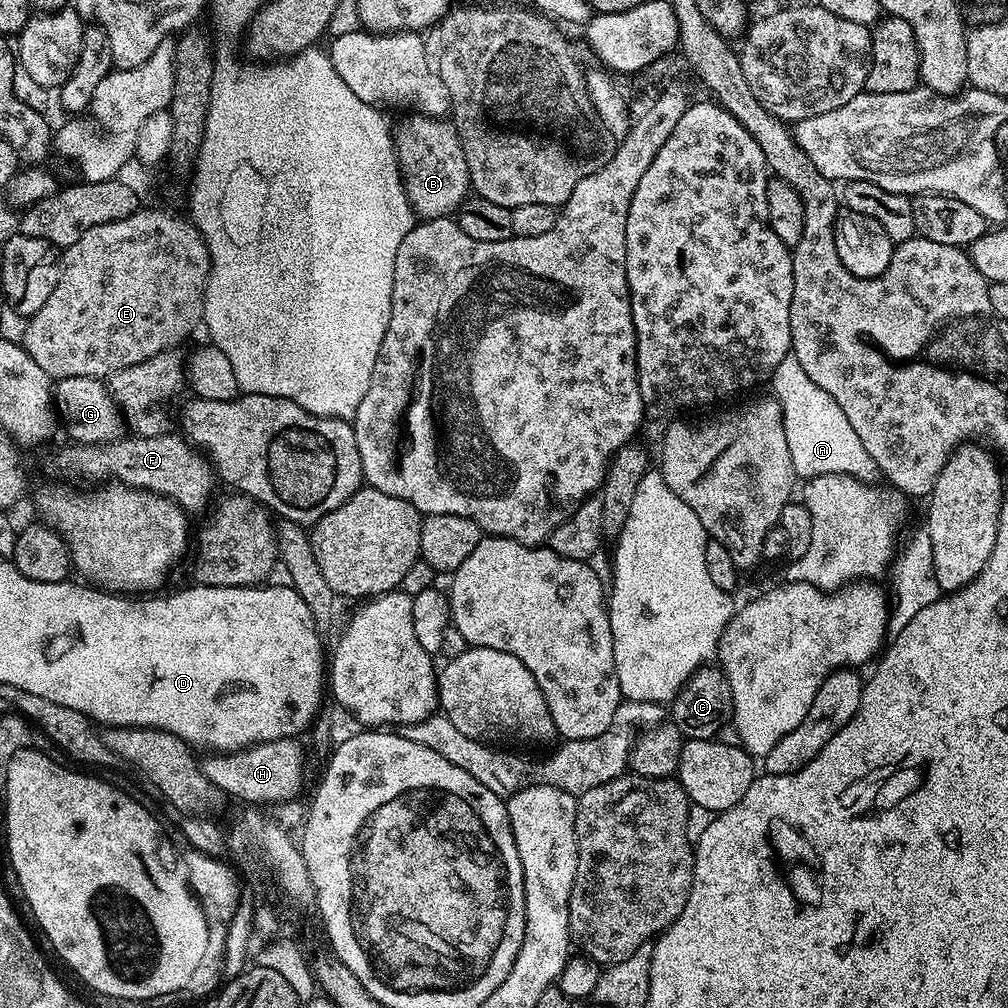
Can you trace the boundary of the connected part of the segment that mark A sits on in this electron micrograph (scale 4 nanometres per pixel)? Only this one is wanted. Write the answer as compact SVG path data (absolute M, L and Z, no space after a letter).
M789 354L782 358L771 378L771 388L771 395L780 403L782 422L786 426L786 446L790 446L790 462L797 477L842 474L865 482L877 479L874 458L866 454L866 446L862 446L854 426L850 426L846 414L842 414L842 406L838 406L838 402L834 402L834 398L830 398L822 386L814 386L814 382L810 382L796 356Z

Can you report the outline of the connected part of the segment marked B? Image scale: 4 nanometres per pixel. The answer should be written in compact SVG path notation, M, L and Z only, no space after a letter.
M419 114L407 118L409 120L395 125L394 139L399 159L406 169L404 186L408 190L408 201L412 204L413 213L421 221L451 217L463 205L470 192L460 133L444 118Z

